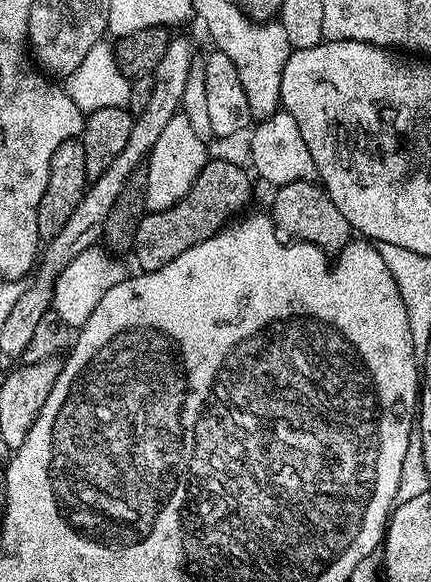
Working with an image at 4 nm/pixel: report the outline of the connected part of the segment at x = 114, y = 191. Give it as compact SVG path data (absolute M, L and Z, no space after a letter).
M172 37L165 57L157 63L155 73L151 75L153 93L149 96L149 104L145 107L145 112L134 115L133 132L129 132L125 149L118 156L113 156L113 164L109 164L109 168L105 168L105 172L101 172L101 176L88 185L81 204L77 204L73 216L69 216L65 228L61 228L61 232L57 232L57 236L44 245L47 246L44 250L42 247L41 261L38 263L37 270L40 270L48 280L58 278L67 265L77 260L77 256L81 256L81 252L85 252L102 239L105 220L108 219L109 212L112 211L113 204L116 203L117 196L125 185L125 180L129 179L134 169L144 165L151 157L153 144L157 144L165 124L169 124L169 120L173 120L173 116L180 113L185 80L189 80L189 72L196 62L194 44L187 38Z

